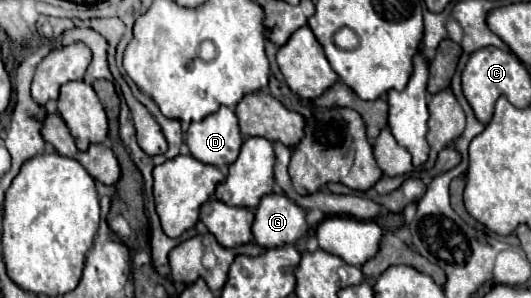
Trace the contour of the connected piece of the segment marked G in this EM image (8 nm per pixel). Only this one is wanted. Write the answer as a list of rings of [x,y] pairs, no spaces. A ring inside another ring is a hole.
[[[270,193],[268,197],[262,197],[256,207],[256,219],[252,225],[254,241],[266,249],[296,243],[308,231],[304,217],[306,211],[292,199],[284,197],[284,193]]]

